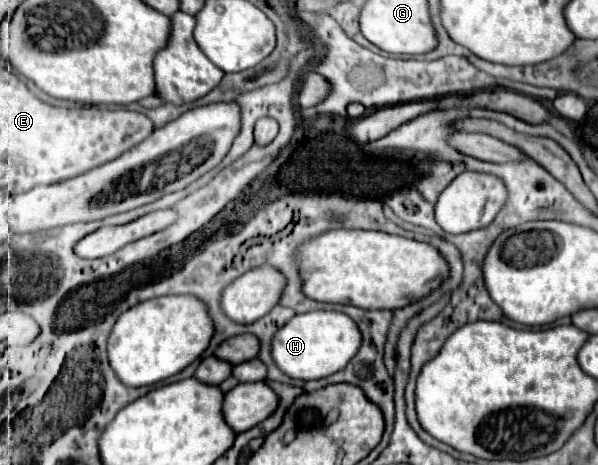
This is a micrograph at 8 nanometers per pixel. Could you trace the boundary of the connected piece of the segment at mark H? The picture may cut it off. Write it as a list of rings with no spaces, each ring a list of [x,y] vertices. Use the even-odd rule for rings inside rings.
[[[311,311],[289,319],[271,339],[271,357],[279,371],[293,379],[321,379],[343,369],[361,345],[361,333],[351,317],[337,311]]]

